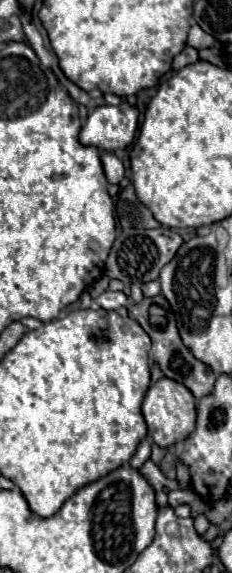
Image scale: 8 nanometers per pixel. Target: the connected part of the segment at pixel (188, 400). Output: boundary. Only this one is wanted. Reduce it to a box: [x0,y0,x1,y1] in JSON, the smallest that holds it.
[143,377,197,447]

